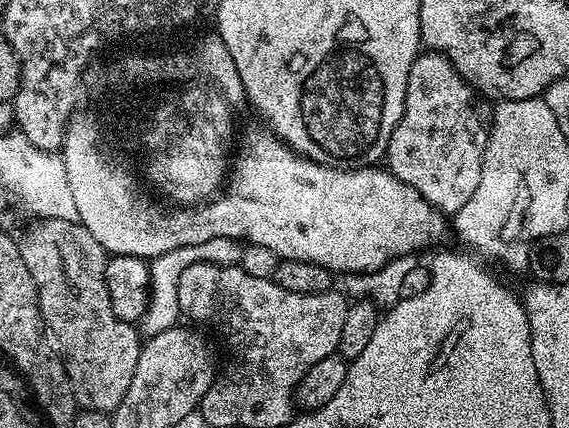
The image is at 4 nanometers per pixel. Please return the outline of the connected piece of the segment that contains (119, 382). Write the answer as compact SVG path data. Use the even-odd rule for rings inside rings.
M48 218L46 220L36 221L34 224L36 226L24 238L21 238L19 251L25 260L25 268L29 268L29 272L33 276L33 284L39 290L39 311L43 317L44 327L49 331L53 342L53 337L55 337L56 343L54 342L54 345L57 347L57 350L57 345L59 345L60 351L58 350L58 353L61 355L63 367L67 369L67 375L71 381L76 403L84 410L113 412L121 404L125 392L129 392L129 380L133 380L133 368L137 368L137 360L139 359L141 334L132 323L122 322L121 320L117 320L117 316L113 316L113 304L109 304L109 288L105 288L105 268L107 267L109 255L106 250L101 248L101 244L97 244L97 240L93 240L93 232L86 230L78 221L70 222L69 220L53 220L52 218Z

